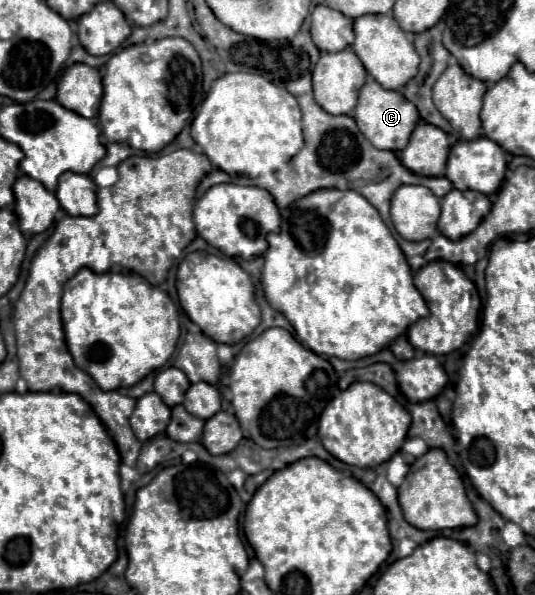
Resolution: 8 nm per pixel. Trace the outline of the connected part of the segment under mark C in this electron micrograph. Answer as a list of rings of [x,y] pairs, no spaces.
[[[369,79],[363,89],[359,91],[359,103],[353,111],[353,119],[359,125],[359,131],[371,141],[377,149],[389,149],[389,151],[403,151],[407,147],[407,141],[419,121],[419,113],[411,101],[407,101],[399,91],[383,89],[377,81]]]

